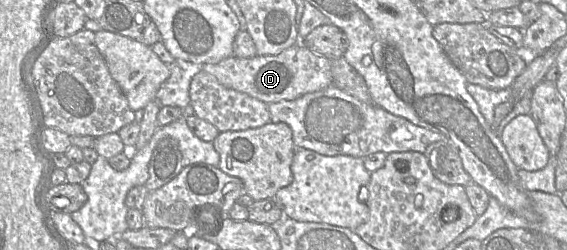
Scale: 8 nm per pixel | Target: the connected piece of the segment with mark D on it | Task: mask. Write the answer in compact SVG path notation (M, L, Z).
M301 42L282 51L277 55L259 56L252 58L238 58L234 55L216 63L204 64L202 69L213 75L219 83L227 88L246 93L267 104L278 101L294 100L304 94L323 90L333 83L331 60L313 53Z

